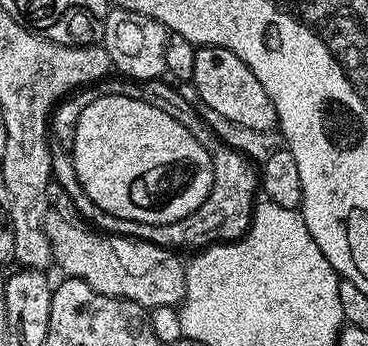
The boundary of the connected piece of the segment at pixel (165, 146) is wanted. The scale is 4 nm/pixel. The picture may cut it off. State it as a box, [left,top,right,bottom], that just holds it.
[73,94,214,227]

